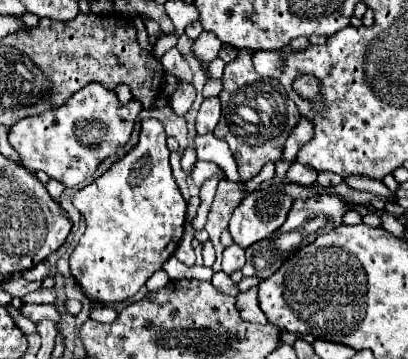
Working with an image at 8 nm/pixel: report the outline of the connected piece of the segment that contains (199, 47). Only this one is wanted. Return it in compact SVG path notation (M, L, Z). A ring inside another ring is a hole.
M202 32L196 40L194 40L194 46L192 46L192 52L204 62L204 64L210 64L216 56L218 56L218 50L222 48L222 42L212 34L212 32Z

